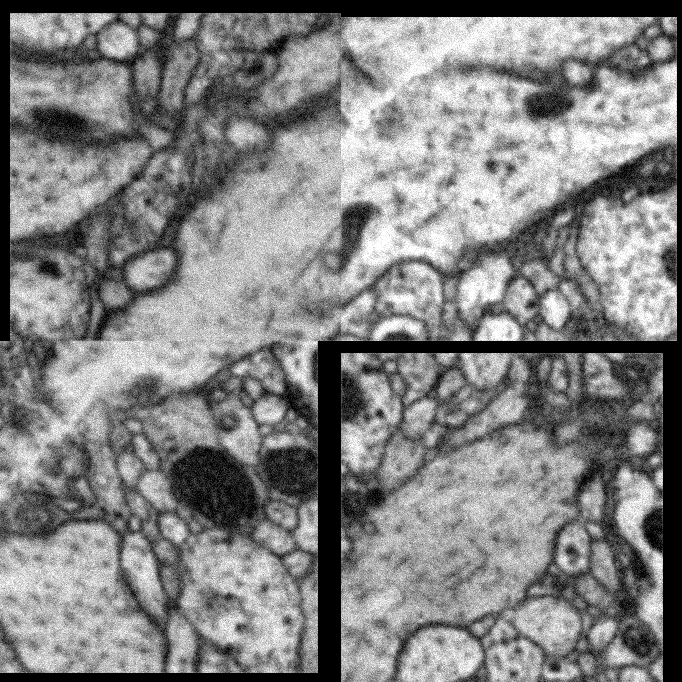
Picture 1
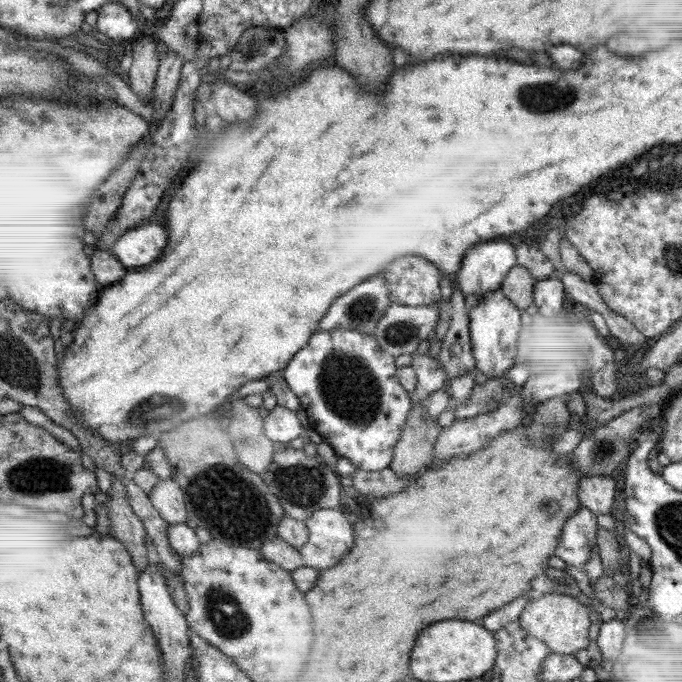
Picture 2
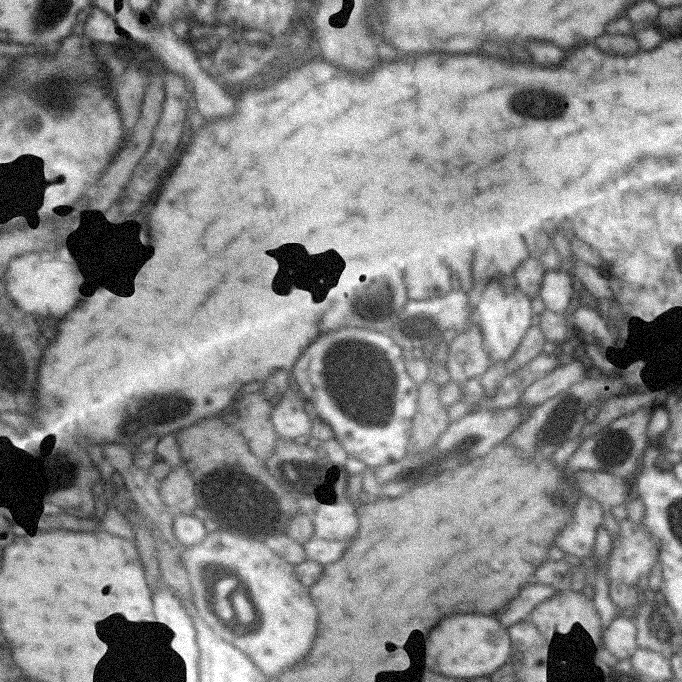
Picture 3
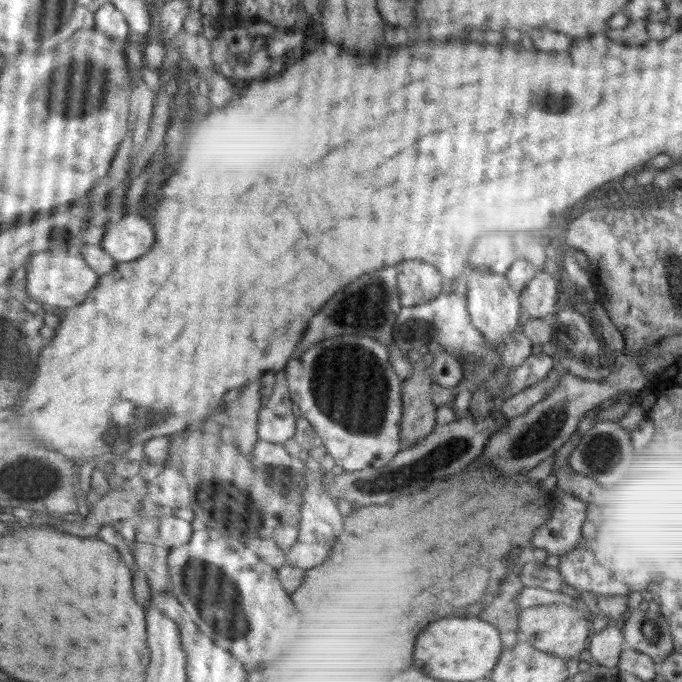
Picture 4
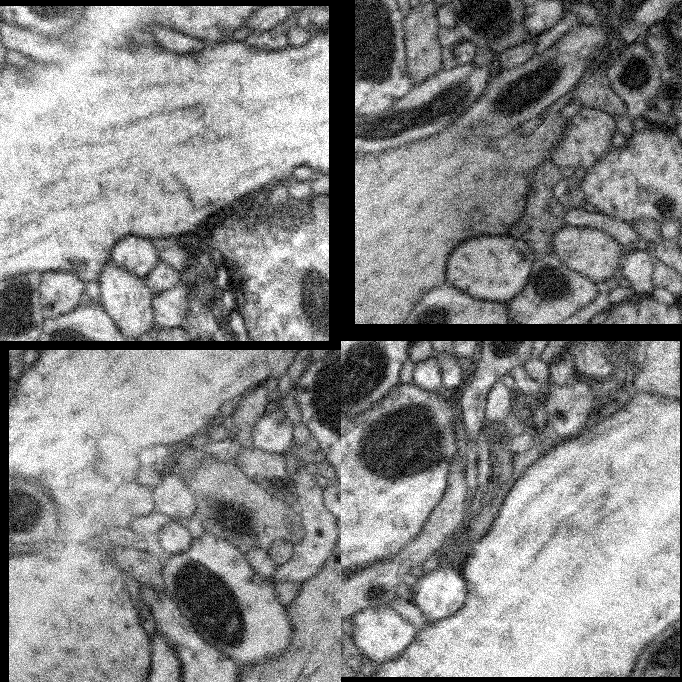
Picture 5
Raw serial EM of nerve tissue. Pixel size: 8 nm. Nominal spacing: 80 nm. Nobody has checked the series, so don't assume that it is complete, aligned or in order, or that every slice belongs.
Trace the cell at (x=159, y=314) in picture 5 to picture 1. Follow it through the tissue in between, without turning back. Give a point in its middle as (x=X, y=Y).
(x=554, y=307)

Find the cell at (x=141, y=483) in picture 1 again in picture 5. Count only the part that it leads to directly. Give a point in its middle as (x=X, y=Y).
(x=174, y=498)

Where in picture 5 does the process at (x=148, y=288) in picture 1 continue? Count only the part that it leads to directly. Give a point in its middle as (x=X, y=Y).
(x=439, y=595)

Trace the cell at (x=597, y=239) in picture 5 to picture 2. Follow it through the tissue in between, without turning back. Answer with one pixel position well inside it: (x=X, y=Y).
(x=561, y=624)

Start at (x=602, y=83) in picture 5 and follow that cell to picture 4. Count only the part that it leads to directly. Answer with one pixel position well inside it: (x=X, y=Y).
(x=587, y=490)

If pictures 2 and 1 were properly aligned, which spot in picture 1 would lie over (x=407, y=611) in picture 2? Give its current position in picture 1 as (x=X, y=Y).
(x=396, y=615)

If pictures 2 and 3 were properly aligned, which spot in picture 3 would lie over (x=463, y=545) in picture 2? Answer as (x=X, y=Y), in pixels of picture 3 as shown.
(x=474, y=540)

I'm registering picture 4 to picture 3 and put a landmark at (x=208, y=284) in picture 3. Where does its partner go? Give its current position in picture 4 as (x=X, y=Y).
(x=219, y=279)

